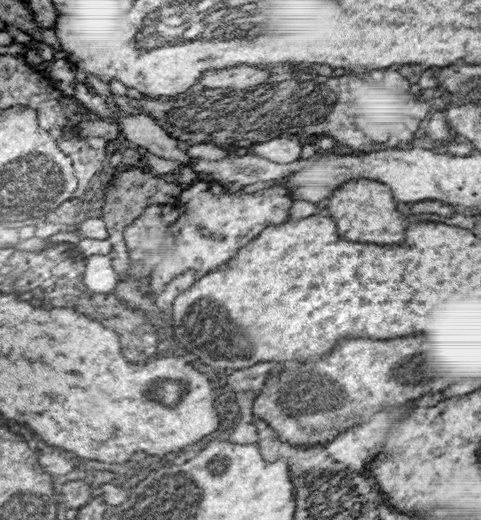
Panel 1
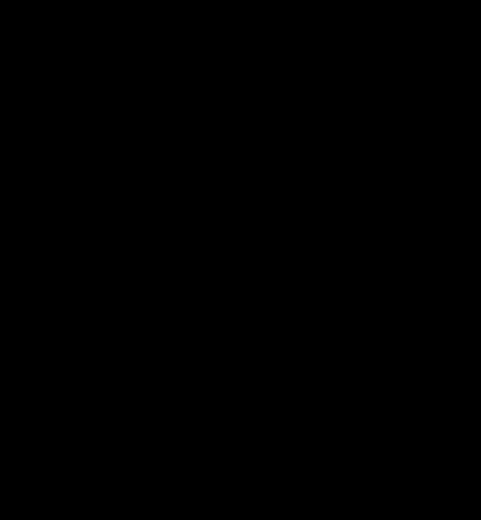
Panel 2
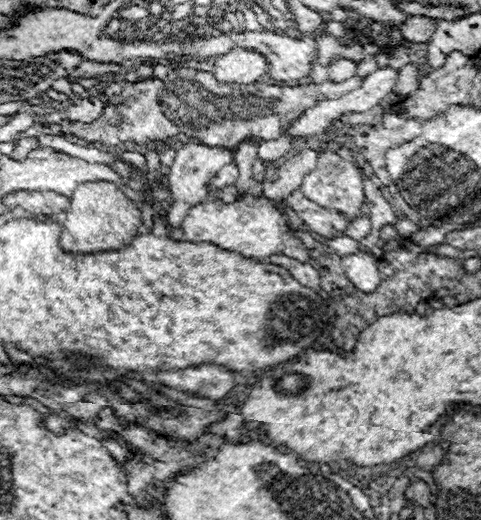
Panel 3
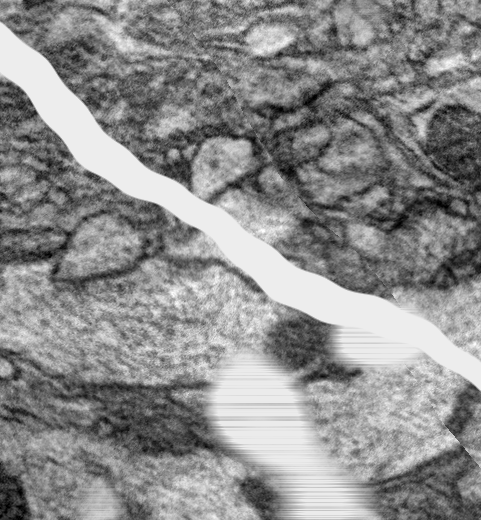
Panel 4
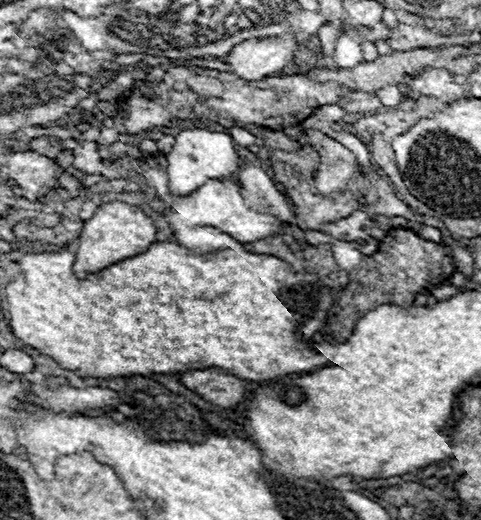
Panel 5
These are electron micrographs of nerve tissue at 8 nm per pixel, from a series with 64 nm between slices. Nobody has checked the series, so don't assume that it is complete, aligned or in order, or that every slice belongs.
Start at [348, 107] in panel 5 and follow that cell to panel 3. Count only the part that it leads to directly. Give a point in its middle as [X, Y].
[373, 118]

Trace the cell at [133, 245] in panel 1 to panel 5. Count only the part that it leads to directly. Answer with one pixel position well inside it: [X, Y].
[312, 210]

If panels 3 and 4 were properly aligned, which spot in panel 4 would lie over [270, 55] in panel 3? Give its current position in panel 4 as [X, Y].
[296, 28]

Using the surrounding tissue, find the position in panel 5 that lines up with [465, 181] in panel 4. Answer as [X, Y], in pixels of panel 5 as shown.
[437, 209]

